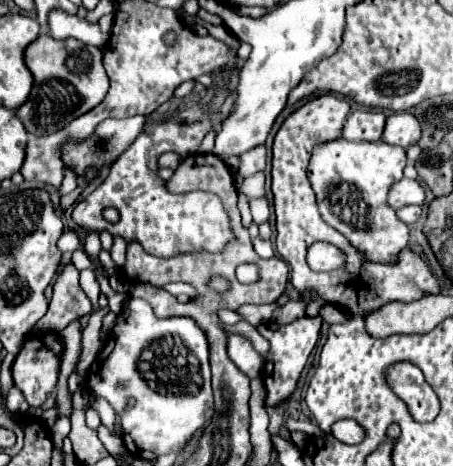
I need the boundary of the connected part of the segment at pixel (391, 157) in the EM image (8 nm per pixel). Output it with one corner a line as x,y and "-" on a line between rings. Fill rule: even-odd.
344,138
318,144
308,164
308,180
316,192
322,220
378,264
396,264
400,250
408,244
406,224
400,222
396,212
386,204
388,188
402,178
404,166
404,148
384,142
348,142

